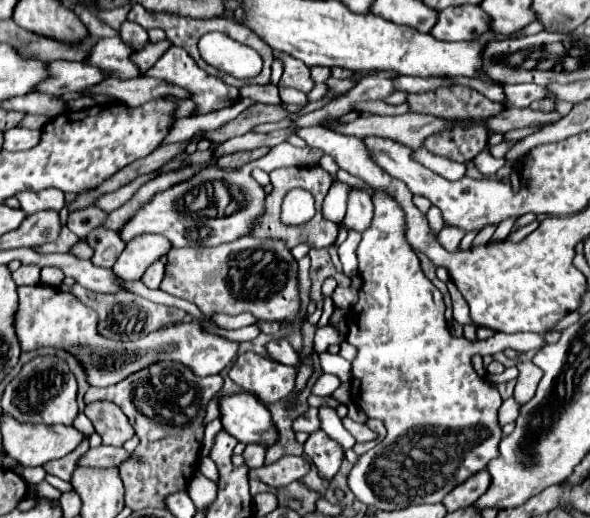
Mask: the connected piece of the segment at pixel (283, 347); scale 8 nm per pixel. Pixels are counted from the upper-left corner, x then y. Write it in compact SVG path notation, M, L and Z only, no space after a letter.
M282 338L268 342L266 350L268 350L270 358L274 358L276 362L282 362L282 364L288 364L288 366L294 366L298 362L298 352Z

